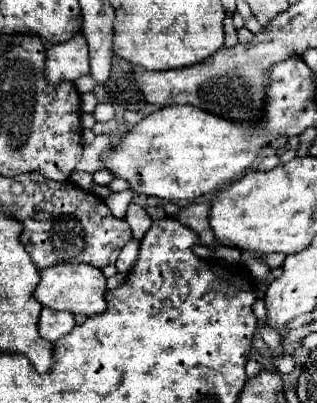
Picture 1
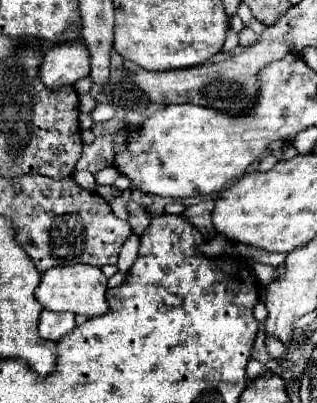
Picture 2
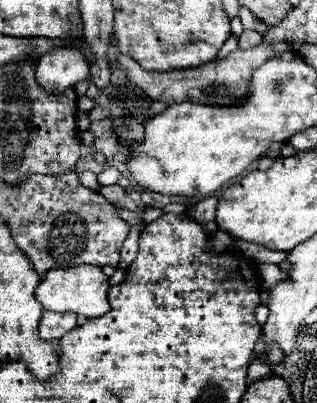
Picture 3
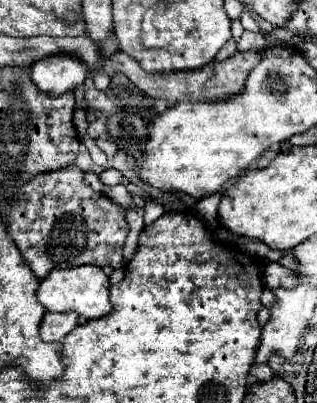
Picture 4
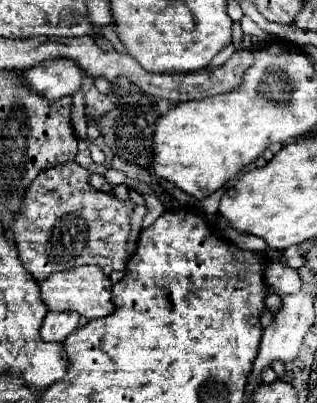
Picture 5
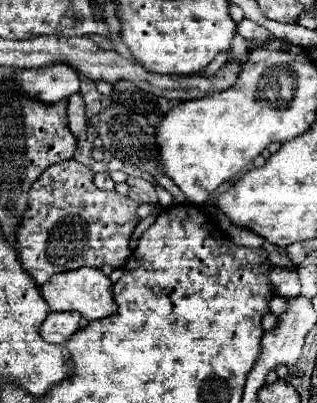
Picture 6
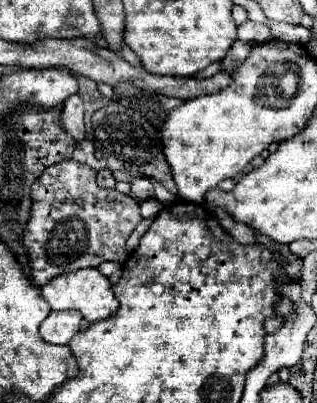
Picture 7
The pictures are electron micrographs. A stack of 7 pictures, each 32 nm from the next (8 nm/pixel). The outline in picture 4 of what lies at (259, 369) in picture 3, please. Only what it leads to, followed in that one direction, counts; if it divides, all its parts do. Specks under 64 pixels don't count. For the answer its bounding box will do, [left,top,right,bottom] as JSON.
[249,364,275,381]

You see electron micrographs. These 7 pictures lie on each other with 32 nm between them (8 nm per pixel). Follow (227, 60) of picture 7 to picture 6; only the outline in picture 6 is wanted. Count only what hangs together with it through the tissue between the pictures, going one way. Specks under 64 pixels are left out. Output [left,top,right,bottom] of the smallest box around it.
[226,34,250,64]

